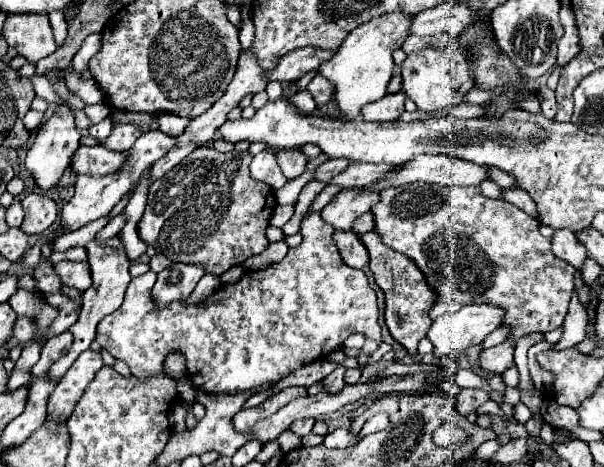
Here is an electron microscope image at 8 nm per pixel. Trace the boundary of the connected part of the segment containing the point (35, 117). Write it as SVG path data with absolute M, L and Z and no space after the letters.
M34 110L26 112L26 116L24 116L24 126L26 126L26 130L34 132L34 130L42 124L42 118L44 118L42 112L34 112Z

